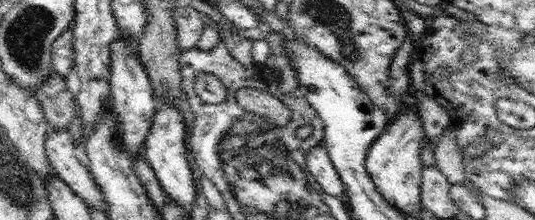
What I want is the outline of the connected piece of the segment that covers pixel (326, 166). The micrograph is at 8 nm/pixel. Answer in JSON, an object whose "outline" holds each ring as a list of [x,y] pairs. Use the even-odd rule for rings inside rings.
{"outline":[[[322,143],[319,145],[313,145],[309,151],[307,151],[307,157],[305,157],[305,167],[314,176],[314,179],[320,184],[323,191],[331,196],[345,199],[345,186],[343,186],[343,180],[341,176],[337,174],[337,170],[329,158],[329,152],[327,147]]]}

